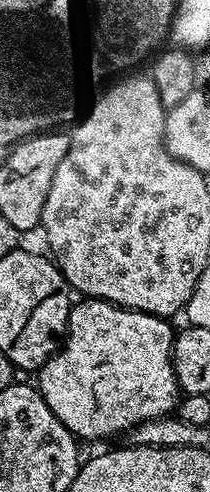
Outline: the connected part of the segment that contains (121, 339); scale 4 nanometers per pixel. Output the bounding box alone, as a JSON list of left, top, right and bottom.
[39,297,179,440]

